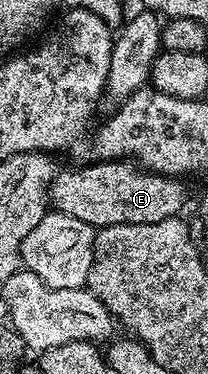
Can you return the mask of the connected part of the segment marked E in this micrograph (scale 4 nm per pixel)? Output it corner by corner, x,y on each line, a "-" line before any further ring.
127,160
86,163
74,168
78,169
63,168
52,179
49,185
49,208
80,219
94,226
95,230
120,223
160,223
183,212
181,209
186,201
186,189
179,178
147,173

